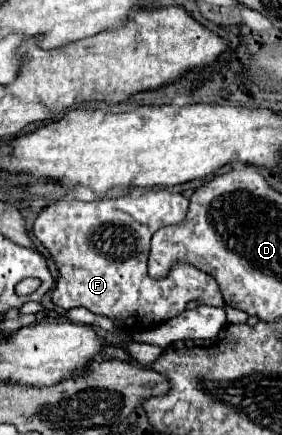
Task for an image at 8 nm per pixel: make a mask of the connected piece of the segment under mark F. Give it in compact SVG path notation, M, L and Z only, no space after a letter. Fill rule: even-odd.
M166 189L160 191L160 221L158 217L148 217L148 225L114 207L112 199L106 197L90 203L62 199L48 205L36 217L32 231L36 239L50 251L56 269L60 271L56 289L52 291L52 303L66 311L74 307L86 307L96 315L120 319L118 325L128 333L148 331L178 317L188 309L190 301L222 307L224 299L212 275L206 275L186 263L174 267L166 279L154 281L148 277L150 239L154 231L166 225L182 223L186 211L188 199ZM96 231L102 231L102 247L98 247L94 241Z

